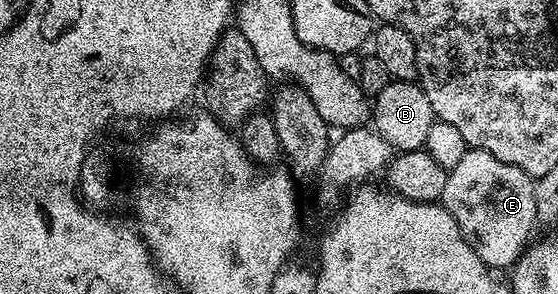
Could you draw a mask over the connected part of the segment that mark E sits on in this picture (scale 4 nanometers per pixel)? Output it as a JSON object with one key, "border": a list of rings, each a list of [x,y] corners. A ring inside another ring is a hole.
{"border":[[[467,148],[464,159],[448,170],[441,204],[456,219],[466,242],[491,270],[509,270],[531,244],[530,232],[540,218],[536,207],[536,181],[520,167],[500,163],[483,149]]]}

